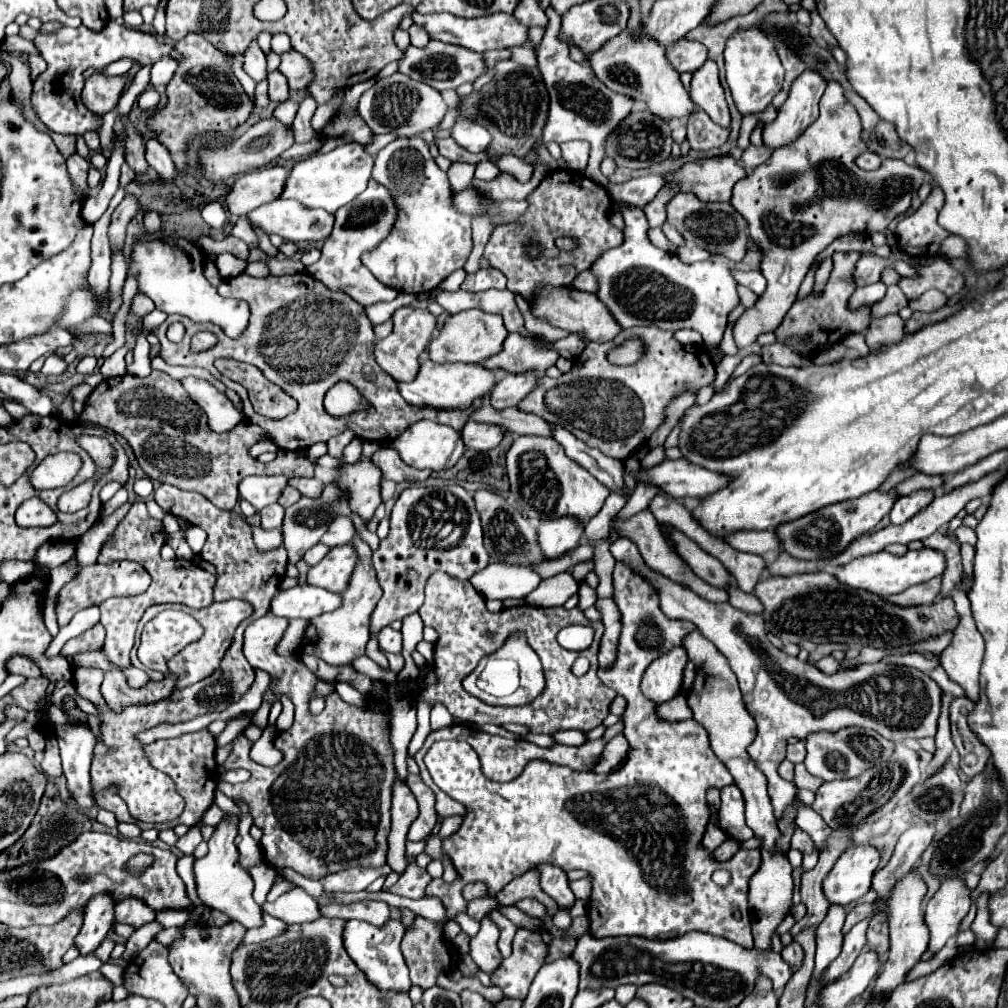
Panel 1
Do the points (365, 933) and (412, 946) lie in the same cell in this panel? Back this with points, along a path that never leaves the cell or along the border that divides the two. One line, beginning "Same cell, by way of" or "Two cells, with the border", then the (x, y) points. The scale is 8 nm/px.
Two cells, with the border (406, 929), (400, 949), (402, 949), (405, 962), (410, 970), (412, 984)

